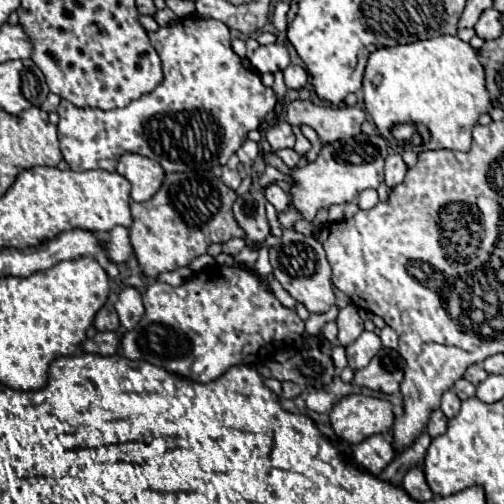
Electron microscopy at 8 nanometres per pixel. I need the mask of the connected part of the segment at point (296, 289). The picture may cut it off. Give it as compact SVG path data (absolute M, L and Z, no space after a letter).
M283 229L281 243L269 249L269 261L273 265L273 277L293 299L301 301L307 307L307 311L325 313L335 303L335 293L331 285L331 265L321 243L315 237Z

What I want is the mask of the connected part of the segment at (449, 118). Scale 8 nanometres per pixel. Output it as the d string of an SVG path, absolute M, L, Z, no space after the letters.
M455 35L383 47L369 55L363 77L365 111L397 151L467 151L477 119L489 111L485 71L477 51Z

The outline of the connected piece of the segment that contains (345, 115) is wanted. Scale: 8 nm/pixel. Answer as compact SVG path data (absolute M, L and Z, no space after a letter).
M295 99L287 107L285 121L289 125L309 125L323 143L331 143L359 135L365 111L361 107L327 107Z

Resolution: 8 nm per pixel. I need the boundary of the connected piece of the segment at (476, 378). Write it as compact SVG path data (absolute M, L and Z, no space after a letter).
M477 363L477 365L471 365L471 367L465 371L465 379L471 381L471 383L475 383L475 385L481 383L485 377L487 377L487 371L485 371L479 363Z

